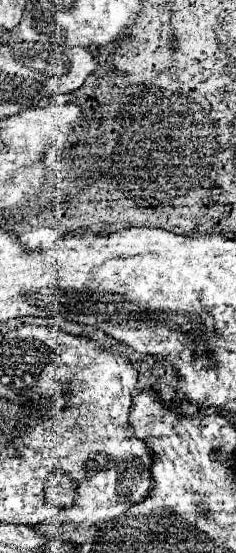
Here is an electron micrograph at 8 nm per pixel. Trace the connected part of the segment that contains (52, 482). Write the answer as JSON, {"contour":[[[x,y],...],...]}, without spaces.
{"contour":[[[61,472],[49,474],[45,492],[47,492],[47,502],[51,506],[63,508],[63,506],[69,506],[73,502],[73,482]]]}

